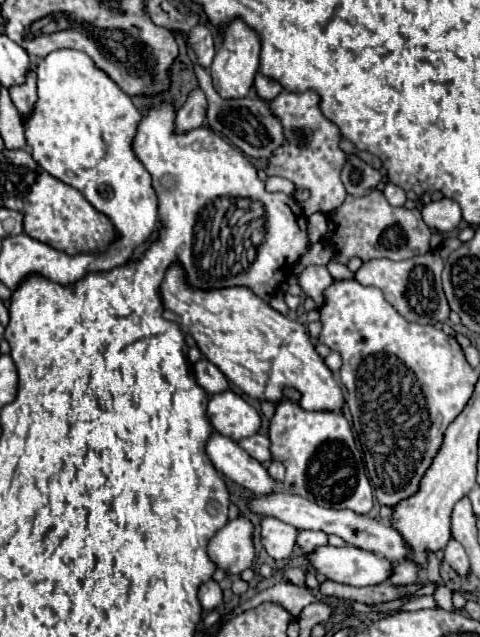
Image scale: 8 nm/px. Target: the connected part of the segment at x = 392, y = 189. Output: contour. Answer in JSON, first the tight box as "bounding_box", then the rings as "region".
{"bounding_box":[384,182,406,206],"region":[[[392,182],[386,184],[384,196],[386,196],[386,200],[388,200],[392,206],[404,206],[404,202],[406,202],[406,192],[404,192],[402,188],[394,186]]]}

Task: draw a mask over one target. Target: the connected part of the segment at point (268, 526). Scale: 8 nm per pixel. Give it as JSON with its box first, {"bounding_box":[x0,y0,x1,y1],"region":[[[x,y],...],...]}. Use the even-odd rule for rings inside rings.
{"bounding_box":[260,518,298,560],"region":[[[262,518],[260,522],[262,532],[260,532],[260,540],[262,546],[266,548],[266,552],[274,558],[274,560],[288,560],[292,554],[292,548],[296,544],[296,534],[298,530],[278,518]]]}

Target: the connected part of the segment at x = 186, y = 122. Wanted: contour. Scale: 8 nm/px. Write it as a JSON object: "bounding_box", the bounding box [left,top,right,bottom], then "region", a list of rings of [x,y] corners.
{"bounding_box":[174,88,206,134],"region":[[[196,88],[190,92],[186,104],[178,110],[174,120],[174,132],[186,134],[194,128],[200,128],[204,124],[204,116],[206,116],[206,96],[200,88]]]}

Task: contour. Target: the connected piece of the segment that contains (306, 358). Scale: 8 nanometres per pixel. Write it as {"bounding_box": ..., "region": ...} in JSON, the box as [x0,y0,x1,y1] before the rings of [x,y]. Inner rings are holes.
{"bounding_box":[160,262,344,410],"region":[[[174,262],[166,270],[164,282],[160,284],[160,296],[162,296],[162,304],[164,304],[164,316],[172,322],[178,322],[180,330],[188,332],[196,340],[200,352],[212,364],[216,364],[220,368],[220,372],[232,384],[236,384],[242,392],[246,392],[250,398],[278,402],[282,398],[284,386],[294,386],[302,394],[300,406],[306,410],[340,410],[342,408],[342,404],[344,404],[342,388],[334,380],[334,374],[330,372],[330,368],[324,364],[322,356],[314,350],[304,326],[296,320],[286,318],[278,310],[274,310],[268,302],[258,298],[250,288],[246,288],[246,286],[216,288],[216,290],[192,288],[186,282],[184,268],[178,262]]]}

